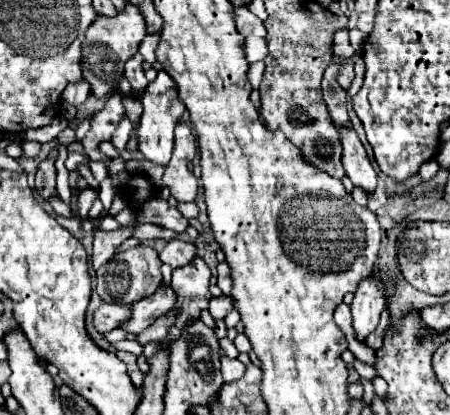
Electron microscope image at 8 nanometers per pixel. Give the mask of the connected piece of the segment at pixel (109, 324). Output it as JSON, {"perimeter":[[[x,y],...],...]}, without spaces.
{"perimeter":[[[102,303],[96,311],[94,311],[94,327],[100,333],[112,331],[116,329],[126,317],[130,315],[130,307],[128,305],[106,305]]]}

